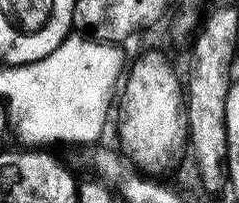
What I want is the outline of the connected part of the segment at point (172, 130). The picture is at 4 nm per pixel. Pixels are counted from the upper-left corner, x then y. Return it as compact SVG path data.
M146 51L134 64L129 64L124 75L124 82L120 87L120 103L122 99L122 120L118 123L118 139L126 150L125 158L131 159L133 166L139 172L150 177L162 177L165 171L170 171L182 159L182 154L187 154L190 126L186 116L184 102L184 83L178 80L178 71L170 64L166 55L158 51Z

